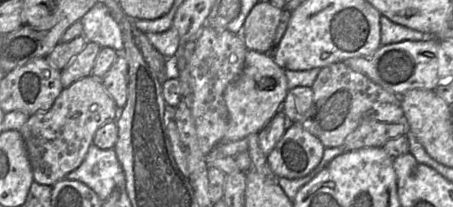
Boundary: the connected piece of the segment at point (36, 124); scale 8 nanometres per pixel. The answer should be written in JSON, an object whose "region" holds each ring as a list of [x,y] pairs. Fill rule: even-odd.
{"region":[[[90,75],[64,88],[48,111],[29,117],[20,129],[34,181],[54,186],[84,161],[93,144],[96,131],[106,122],[114,121],[118,106],[100,79]]]}

